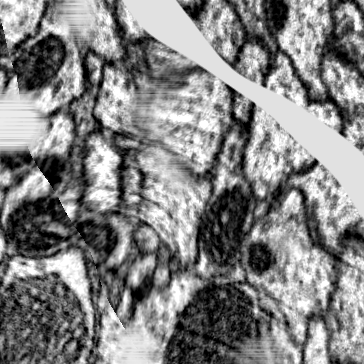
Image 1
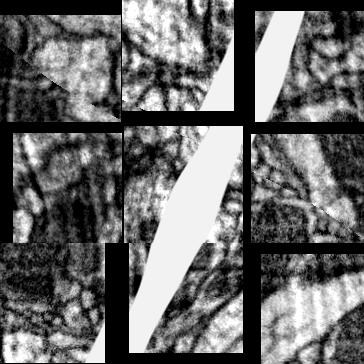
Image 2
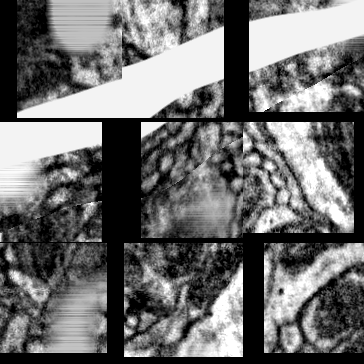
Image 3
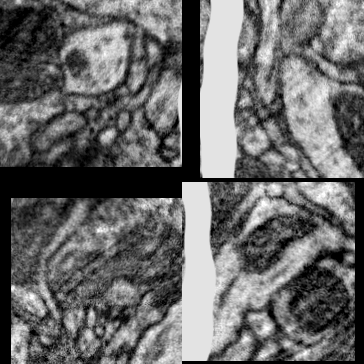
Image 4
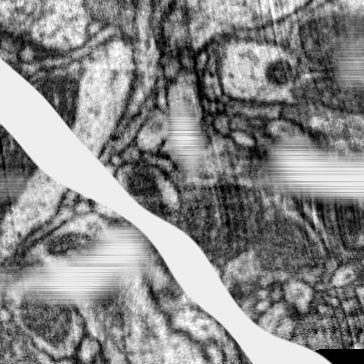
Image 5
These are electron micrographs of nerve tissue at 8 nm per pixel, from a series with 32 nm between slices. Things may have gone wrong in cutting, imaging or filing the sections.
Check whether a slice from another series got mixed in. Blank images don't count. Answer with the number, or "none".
1

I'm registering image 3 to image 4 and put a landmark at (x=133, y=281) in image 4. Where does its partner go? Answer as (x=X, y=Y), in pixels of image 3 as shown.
(x=164, y=275)

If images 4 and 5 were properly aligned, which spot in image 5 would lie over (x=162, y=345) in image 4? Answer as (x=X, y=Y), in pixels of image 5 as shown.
(x=161, y=353)

